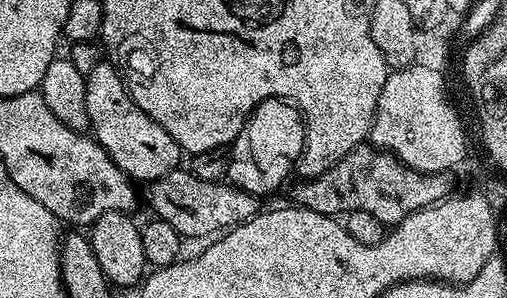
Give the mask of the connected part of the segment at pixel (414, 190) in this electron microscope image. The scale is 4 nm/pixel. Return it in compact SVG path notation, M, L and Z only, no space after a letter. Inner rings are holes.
M364 143L349 151L349 155L329 167L329 171L300 182L301 191L293 191L293 199L301 199L301 207L308 209L309 203L315 203L315 193L335 193L331 195L331 201L339 205L355 205L355 211L369 211L369 215L374 215L385 227L394 227L409 214L452 196L451 176L450 172L422 173L409 169L392 153Z

